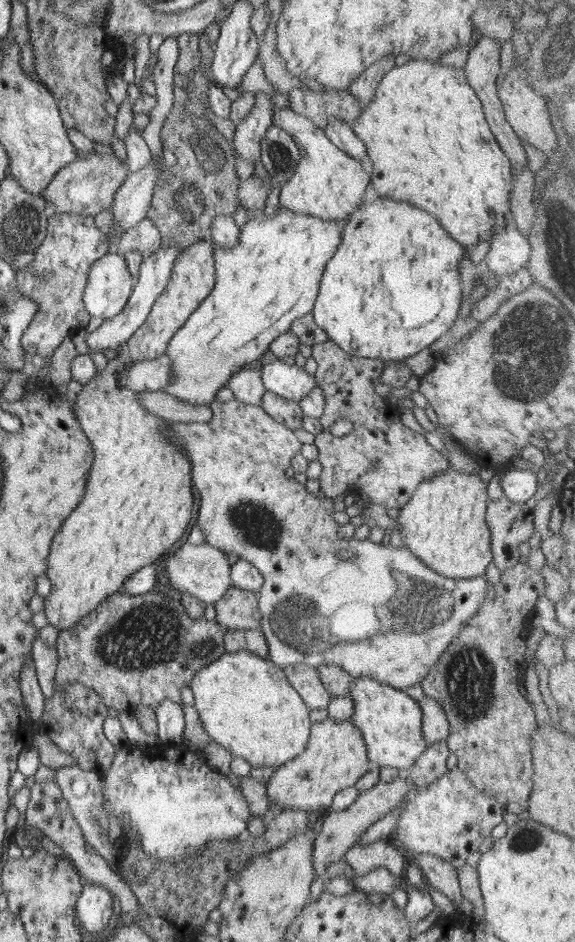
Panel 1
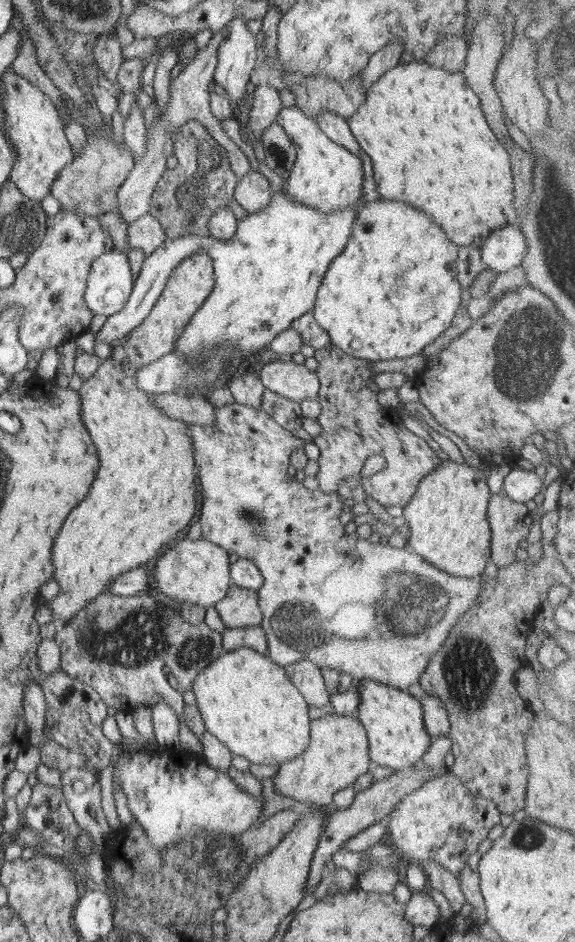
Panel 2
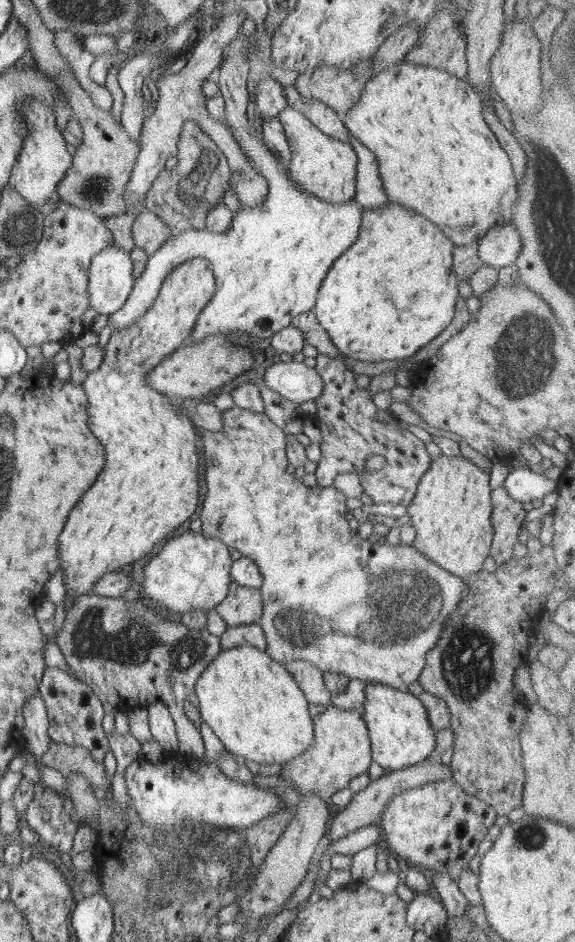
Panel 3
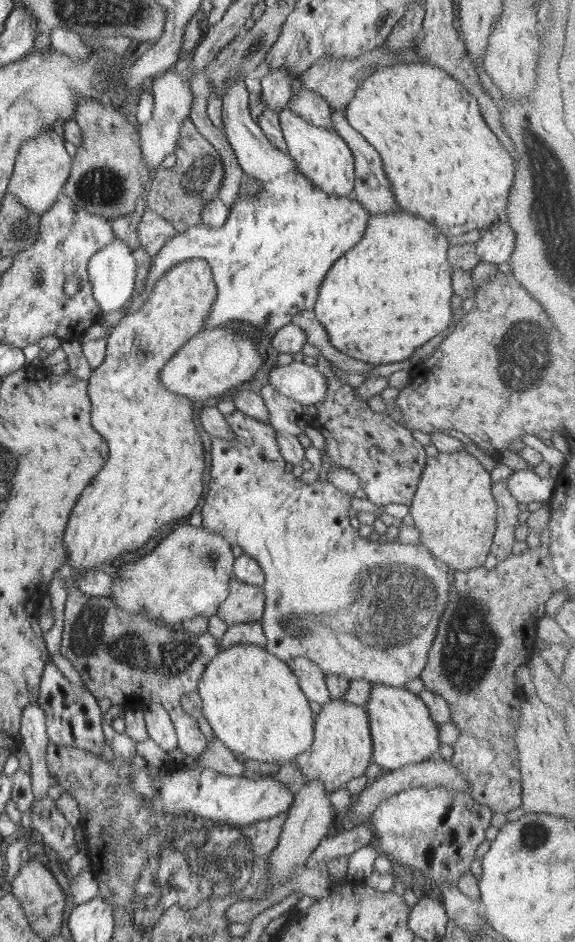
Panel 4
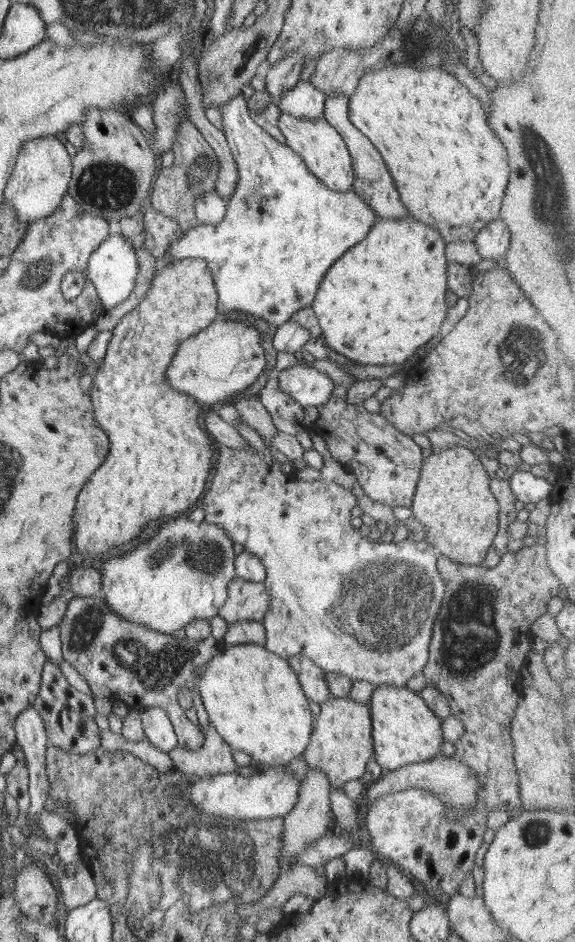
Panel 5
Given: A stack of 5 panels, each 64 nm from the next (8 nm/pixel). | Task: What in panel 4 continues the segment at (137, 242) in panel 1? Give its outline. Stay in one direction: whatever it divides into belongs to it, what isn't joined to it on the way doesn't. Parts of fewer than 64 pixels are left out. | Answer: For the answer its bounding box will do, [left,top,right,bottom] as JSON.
[137,208,178,257]

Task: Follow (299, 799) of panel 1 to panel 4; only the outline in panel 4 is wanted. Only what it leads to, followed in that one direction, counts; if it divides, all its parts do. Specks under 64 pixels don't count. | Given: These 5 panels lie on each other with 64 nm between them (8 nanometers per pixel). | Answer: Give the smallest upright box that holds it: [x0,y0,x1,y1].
[293,698,372,794]

